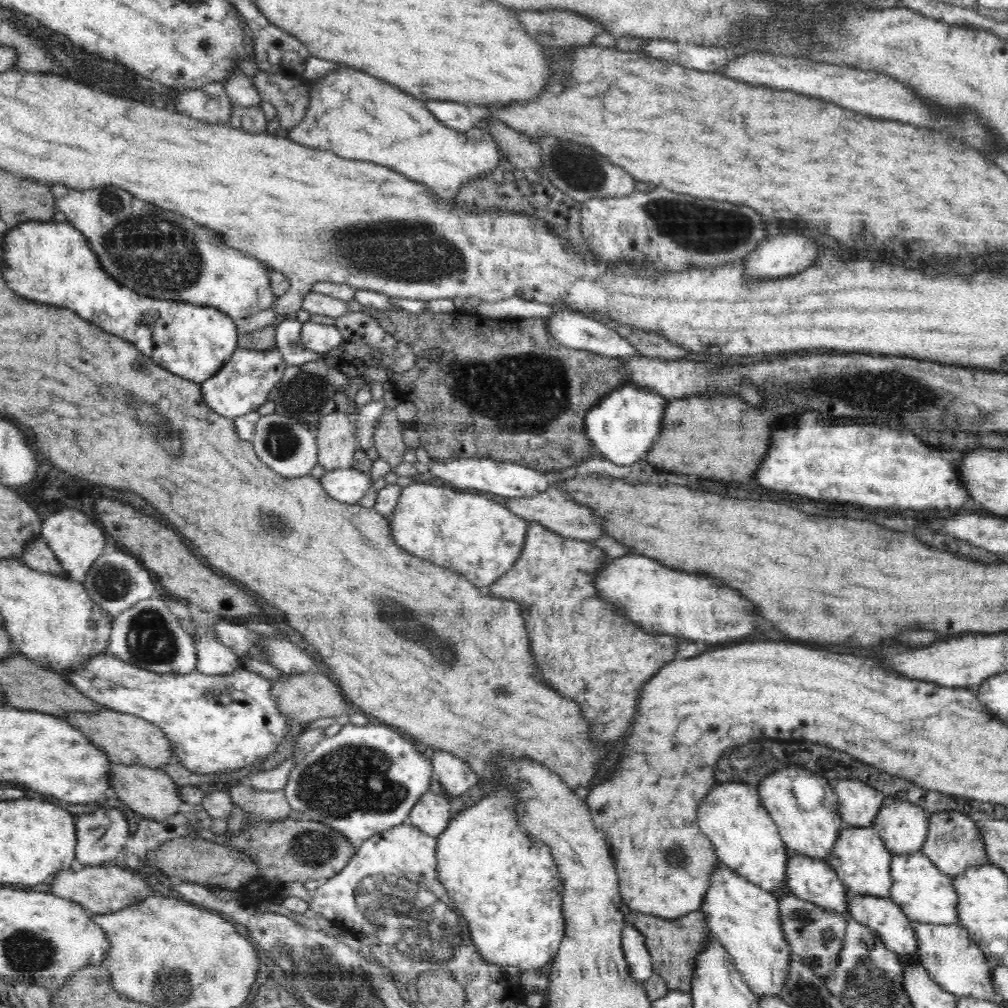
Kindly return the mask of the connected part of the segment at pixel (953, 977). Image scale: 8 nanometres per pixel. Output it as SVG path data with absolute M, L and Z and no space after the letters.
M915 923L914 927L920 963L944 990L958 998L1001 1000L998 994L995 994L993 971L988 967L984 953L962 925Z

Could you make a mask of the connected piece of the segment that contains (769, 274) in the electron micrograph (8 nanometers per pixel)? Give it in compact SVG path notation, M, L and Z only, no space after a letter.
M780 234L764 242L746 260L746 274L756 278L782 278L802 272L820 254L822 246L808 236Z

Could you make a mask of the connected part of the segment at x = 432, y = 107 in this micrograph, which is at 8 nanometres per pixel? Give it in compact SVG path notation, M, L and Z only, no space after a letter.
M427 101L425 105L441 123L460 132L466 132L474 127L478 118L478 113L468 110L460 102Z

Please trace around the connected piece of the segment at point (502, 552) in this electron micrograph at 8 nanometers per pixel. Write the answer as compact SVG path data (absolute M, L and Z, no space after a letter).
M404 481L399 504L390 516L392 538L406 553L450 568L466 576L474 586L488 588L504 576L520 556L528 522L503 502L494 502L480 494L436 486L430 481Z

